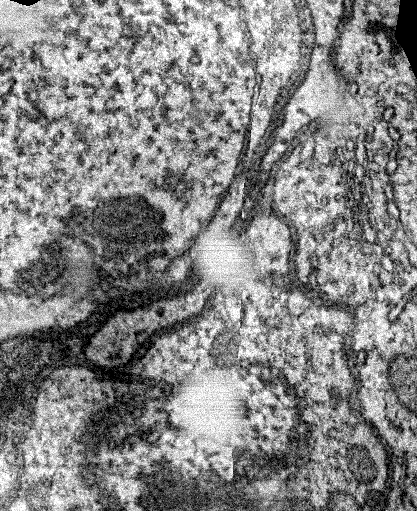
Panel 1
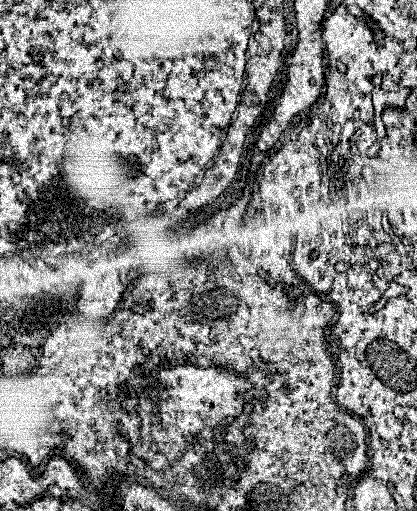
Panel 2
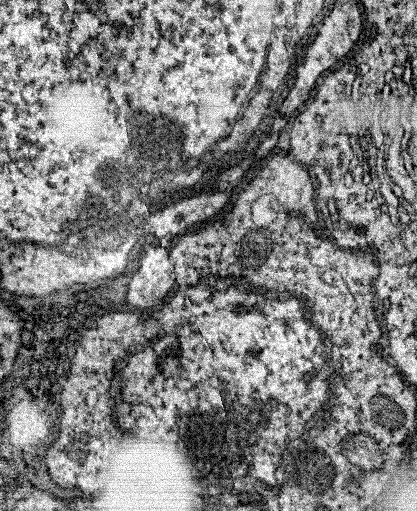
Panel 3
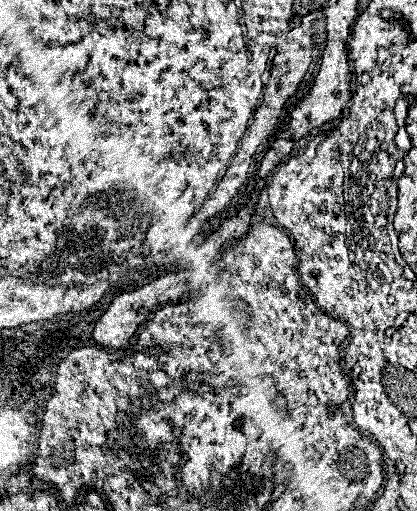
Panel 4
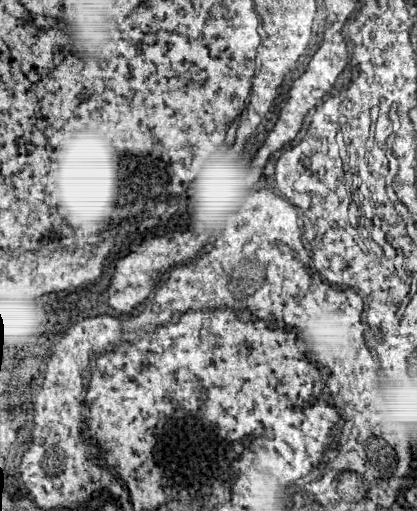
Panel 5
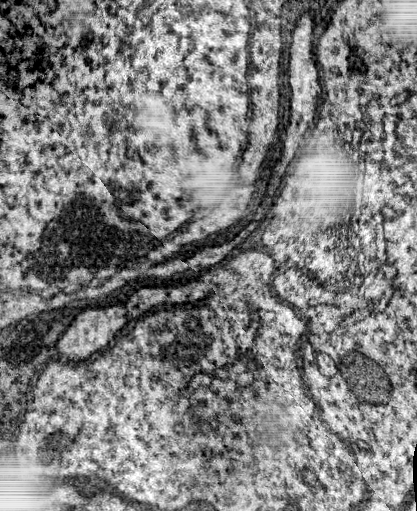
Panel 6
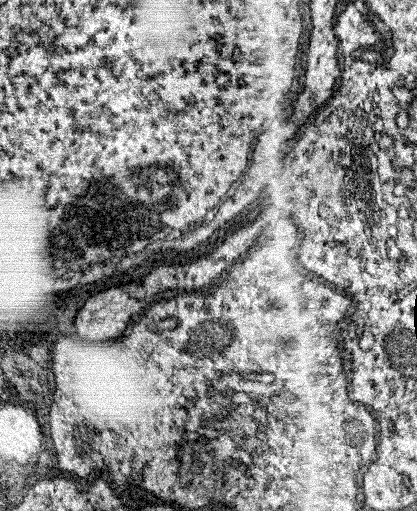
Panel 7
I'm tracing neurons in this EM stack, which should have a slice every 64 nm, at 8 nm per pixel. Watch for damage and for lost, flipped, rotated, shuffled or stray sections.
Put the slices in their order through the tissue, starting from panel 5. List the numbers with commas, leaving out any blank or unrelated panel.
5, 3, 1, 4, 2, 7, 6

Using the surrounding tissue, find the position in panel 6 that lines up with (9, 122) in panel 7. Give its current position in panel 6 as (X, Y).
(1, 141)

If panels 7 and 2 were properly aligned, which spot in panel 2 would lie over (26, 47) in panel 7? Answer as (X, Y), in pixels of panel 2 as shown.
(8, 23)

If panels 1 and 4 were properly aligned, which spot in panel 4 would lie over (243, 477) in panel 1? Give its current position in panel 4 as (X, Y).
(232, 499)

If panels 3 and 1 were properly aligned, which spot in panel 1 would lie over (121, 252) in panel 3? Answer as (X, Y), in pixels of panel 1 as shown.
(84, 304)

